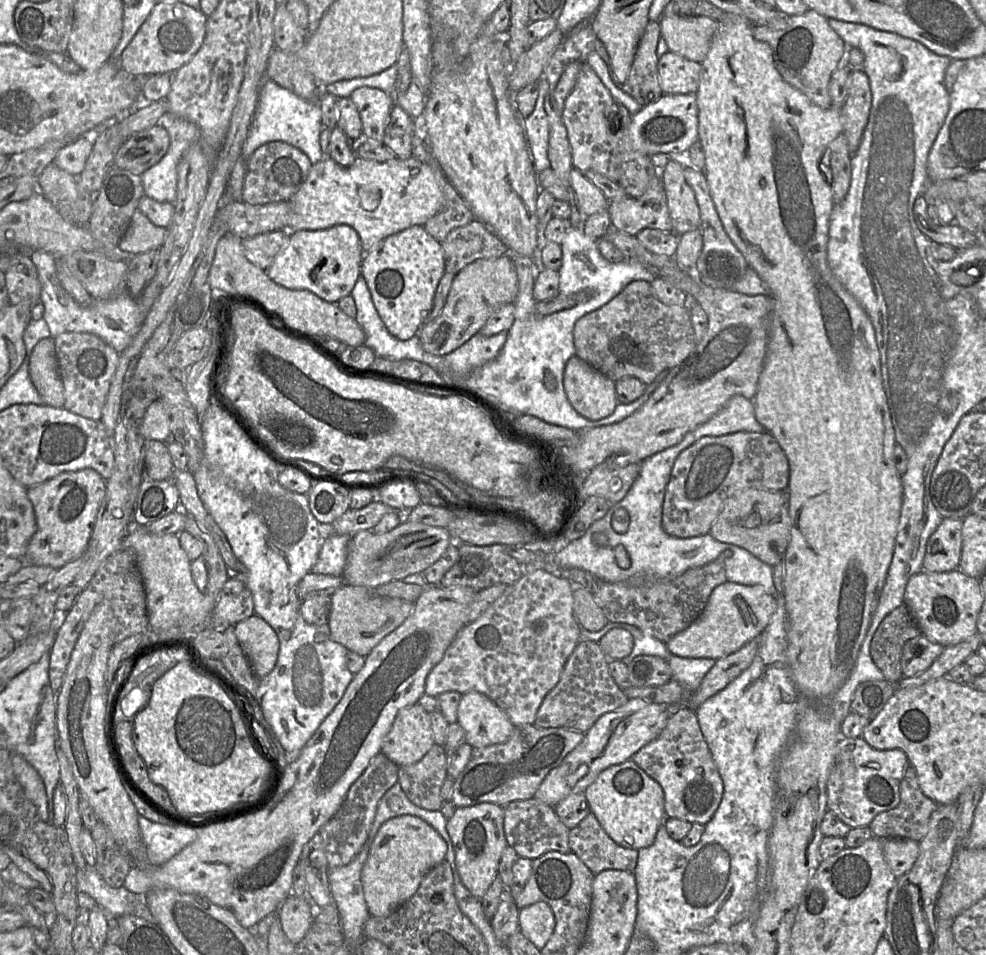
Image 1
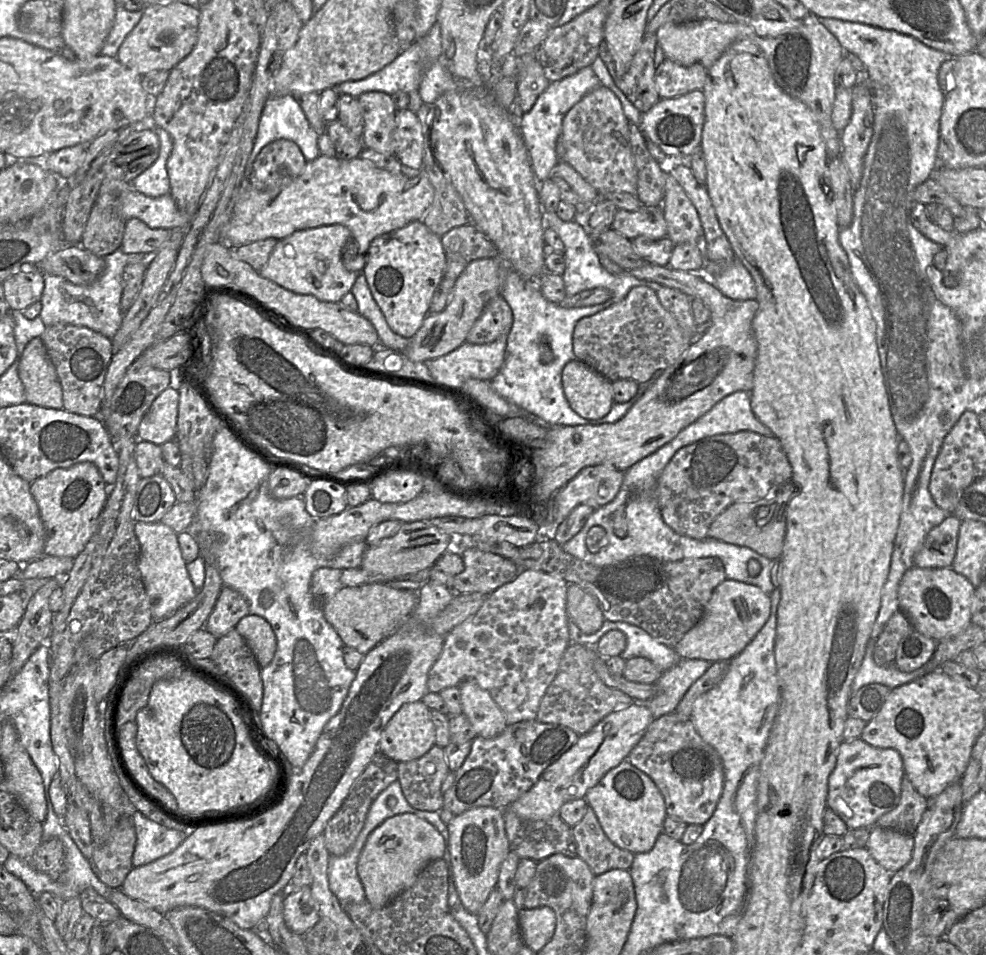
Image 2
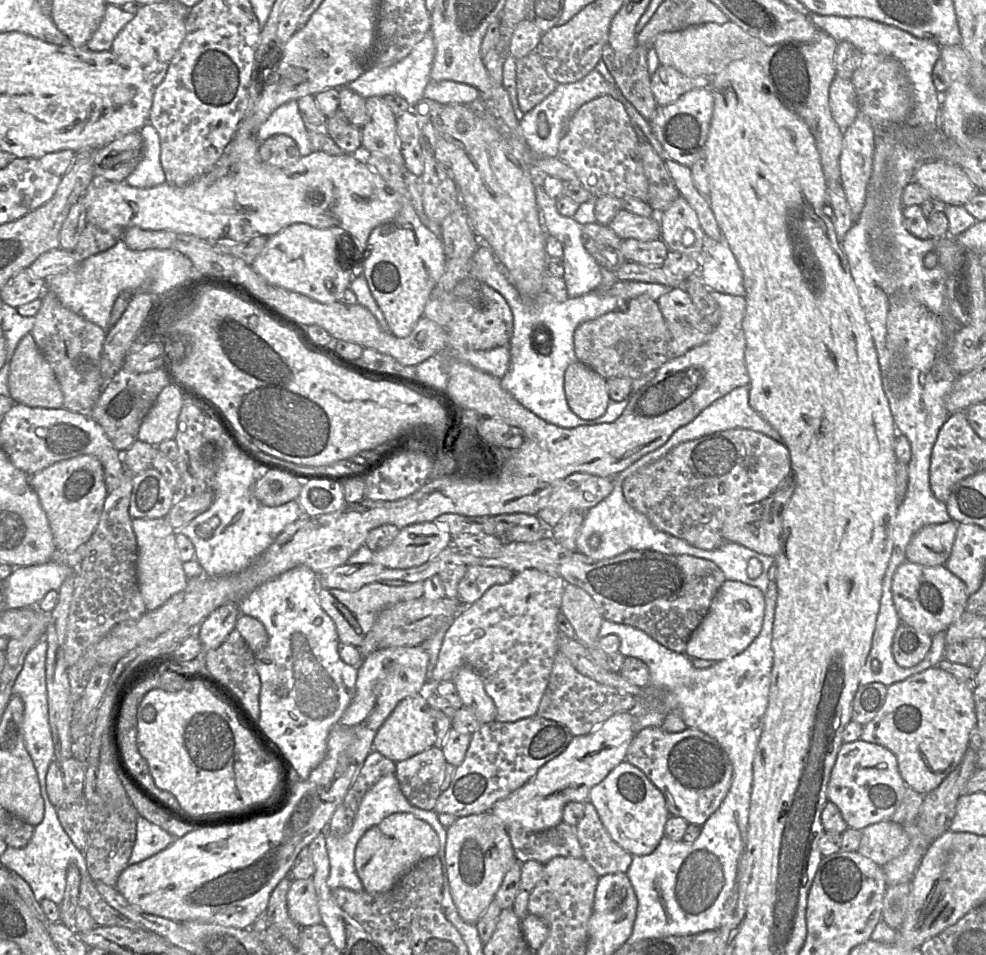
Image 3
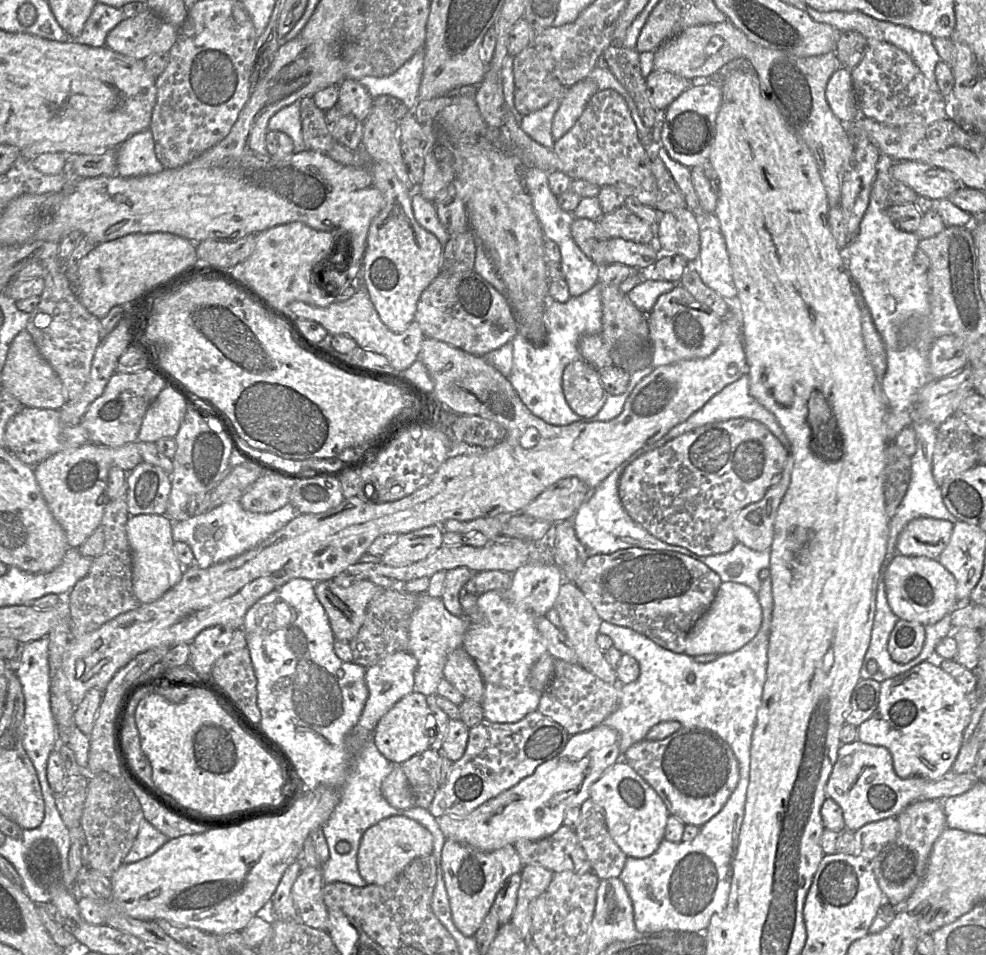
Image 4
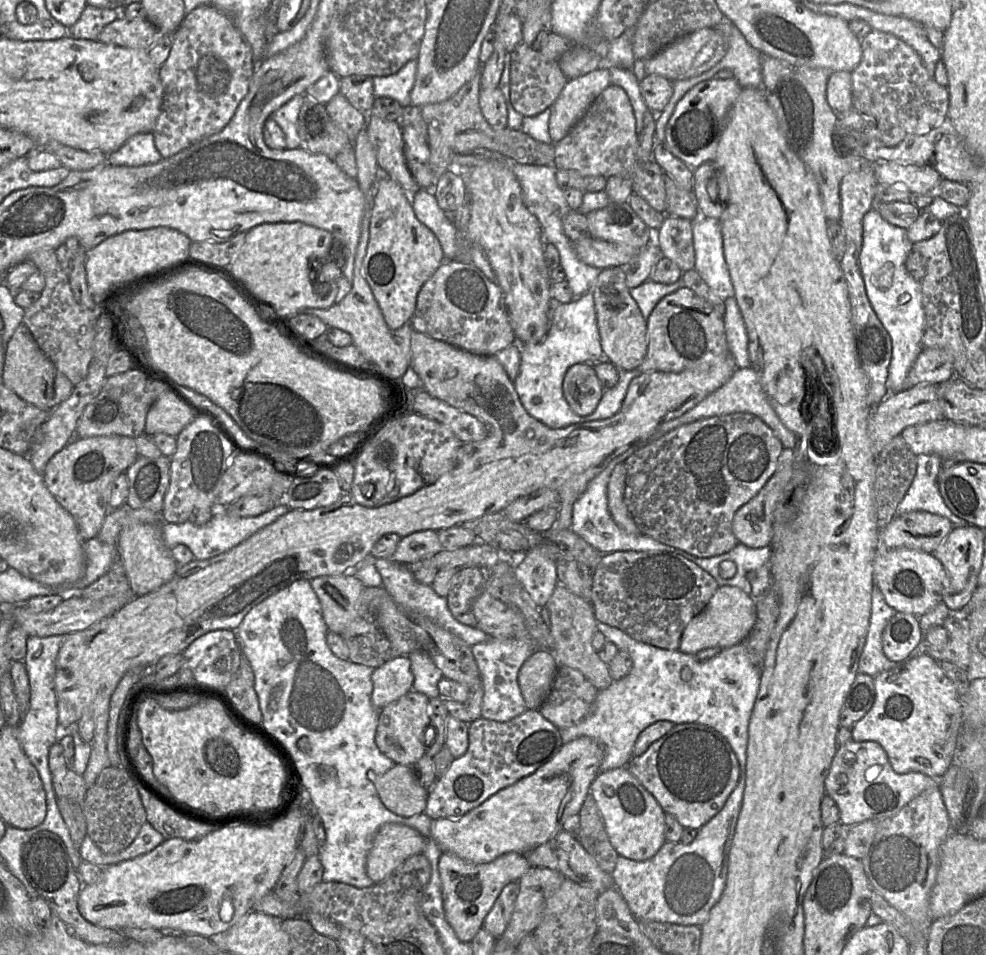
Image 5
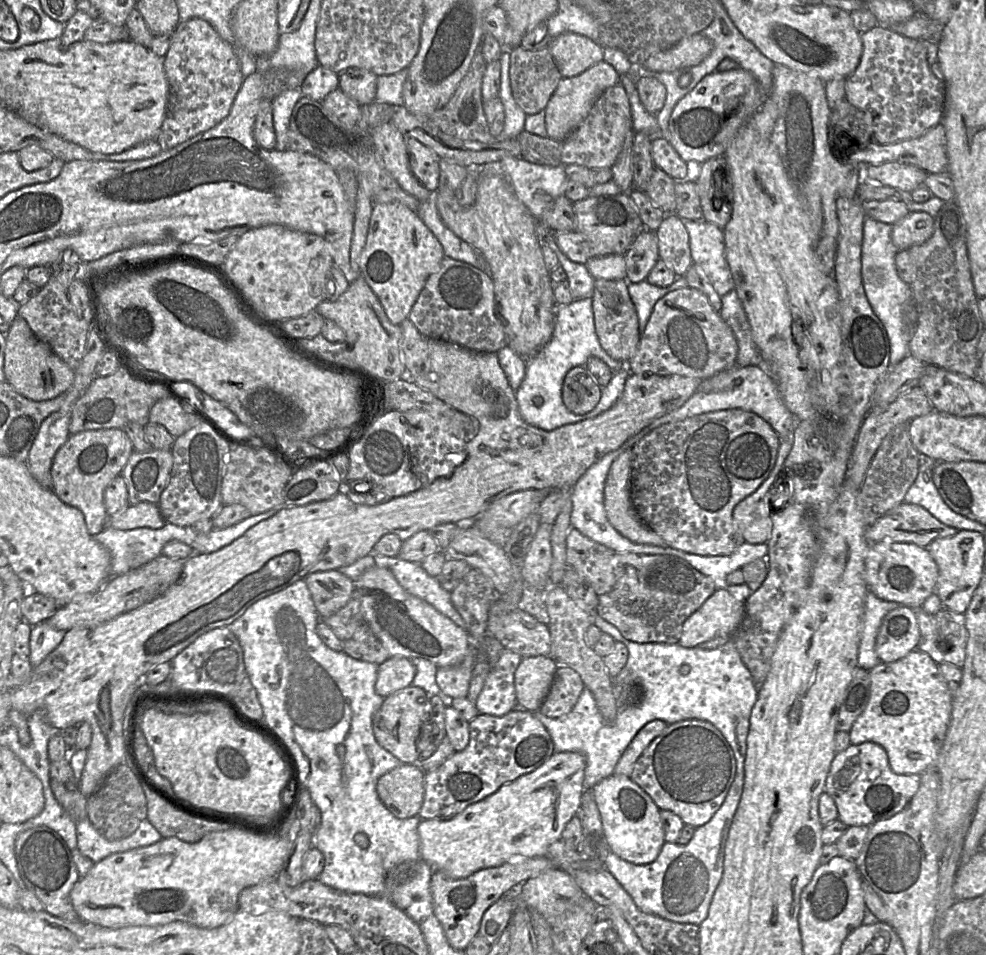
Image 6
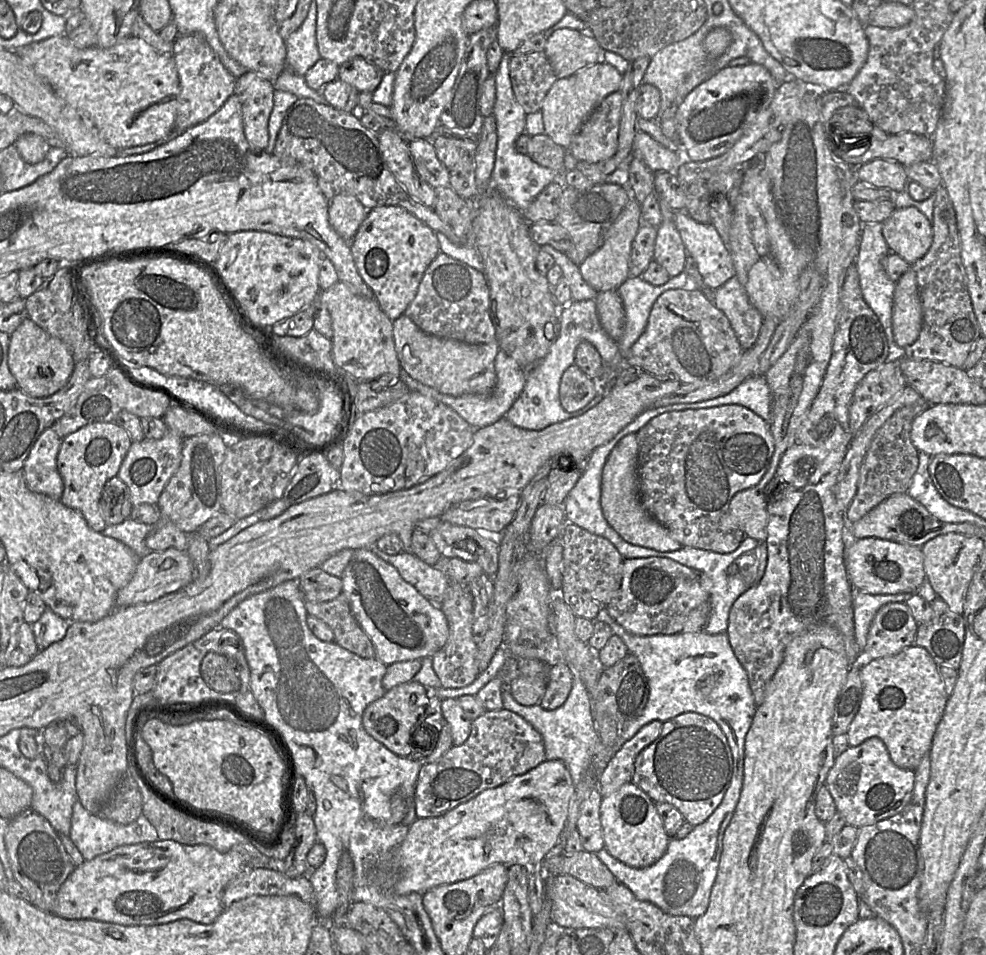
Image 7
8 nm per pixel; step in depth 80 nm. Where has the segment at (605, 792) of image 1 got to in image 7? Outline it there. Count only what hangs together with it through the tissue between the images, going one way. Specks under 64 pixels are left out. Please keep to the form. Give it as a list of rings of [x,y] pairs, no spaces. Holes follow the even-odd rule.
[[[633,782],[603,797],[600,815],[605,849],[617,860],[633,868],[645,868],[665,854],[671,838],[665,832],[655,802]]]

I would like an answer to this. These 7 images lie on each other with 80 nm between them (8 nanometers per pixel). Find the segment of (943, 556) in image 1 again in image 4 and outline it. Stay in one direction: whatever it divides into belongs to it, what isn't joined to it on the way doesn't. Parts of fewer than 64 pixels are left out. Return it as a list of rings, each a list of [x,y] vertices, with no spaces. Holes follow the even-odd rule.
[[[915,518],[901,531],[896,542],[897,553],[937,560],[950,540],[953,527],[947,520]]]

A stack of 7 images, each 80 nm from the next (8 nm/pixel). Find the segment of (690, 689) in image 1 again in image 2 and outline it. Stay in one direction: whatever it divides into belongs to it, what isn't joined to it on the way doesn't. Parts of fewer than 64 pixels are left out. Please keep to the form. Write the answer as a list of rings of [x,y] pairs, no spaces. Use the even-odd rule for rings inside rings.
[[[681,659],[674,667],[663,672],[656,682],[656,695],[643,702],[654,719],[673,713],[688,689],[710,665],[710,662],[702,659]]]

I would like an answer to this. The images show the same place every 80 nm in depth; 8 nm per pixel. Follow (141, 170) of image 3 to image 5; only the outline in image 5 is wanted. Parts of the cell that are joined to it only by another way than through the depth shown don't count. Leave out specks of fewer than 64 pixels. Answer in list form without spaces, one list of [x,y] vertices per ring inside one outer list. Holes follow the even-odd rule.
[[[152,132],[135,134],[118,150],[106,155],[106,163],[113,166],[138,167],[155,164],[162,159]]]

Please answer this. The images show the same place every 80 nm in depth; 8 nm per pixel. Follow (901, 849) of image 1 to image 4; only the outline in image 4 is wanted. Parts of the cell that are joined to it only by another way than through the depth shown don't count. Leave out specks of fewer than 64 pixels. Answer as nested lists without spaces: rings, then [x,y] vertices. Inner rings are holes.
[[[897,817],[870,822],[854,832],[853,855],[871,861],[898,835]]]

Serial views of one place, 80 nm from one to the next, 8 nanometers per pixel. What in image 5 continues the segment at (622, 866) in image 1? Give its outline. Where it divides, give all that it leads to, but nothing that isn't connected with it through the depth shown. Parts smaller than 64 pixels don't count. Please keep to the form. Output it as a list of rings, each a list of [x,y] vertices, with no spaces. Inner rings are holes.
[[[588,793],[579,812],[577,839],[596,860],[599,867],[612,875],[619,854],[612,846],[593,796]]]

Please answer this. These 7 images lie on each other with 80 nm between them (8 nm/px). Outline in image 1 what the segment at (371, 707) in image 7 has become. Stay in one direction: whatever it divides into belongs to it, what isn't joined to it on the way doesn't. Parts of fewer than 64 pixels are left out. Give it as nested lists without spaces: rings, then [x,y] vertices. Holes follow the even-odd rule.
[[[416,703],[398,712],[381,752],[398,766],[405,766],[420,761],[433,745],[429,713]]]

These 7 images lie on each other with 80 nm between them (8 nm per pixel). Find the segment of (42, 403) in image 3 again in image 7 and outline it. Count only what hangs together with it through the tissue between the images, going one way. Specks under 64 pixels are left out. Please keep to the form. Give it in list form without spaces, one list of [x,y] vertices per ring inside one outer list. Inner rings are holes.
[[[29,318],[24,319],[9,336],[7,363],[17,389],[33,398],[49,397],[59,391],[67,383],[75,365],[70,348]]]

